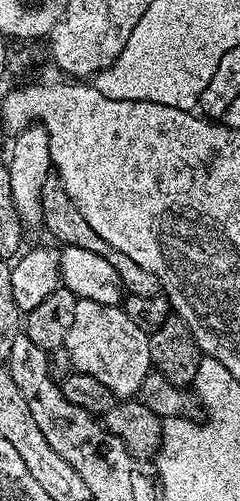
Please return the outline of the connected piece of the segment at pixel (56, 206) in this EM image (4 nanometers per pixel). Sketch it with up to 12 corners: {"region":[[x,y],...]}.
{"region":[[59,177],[42,185],[40,223],[64,247],[88,249],[128,295],[161,294],[154,273],[84,223]]}

